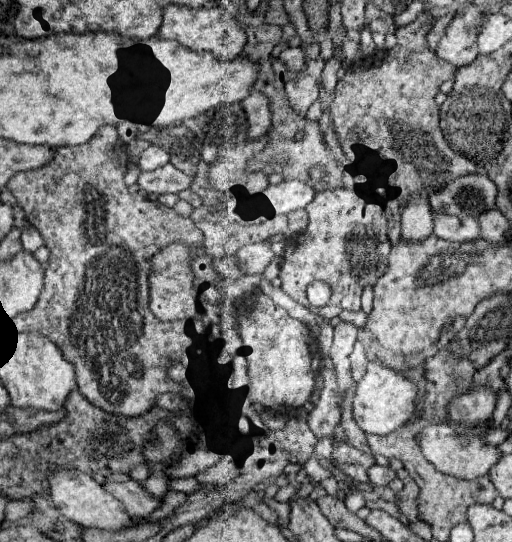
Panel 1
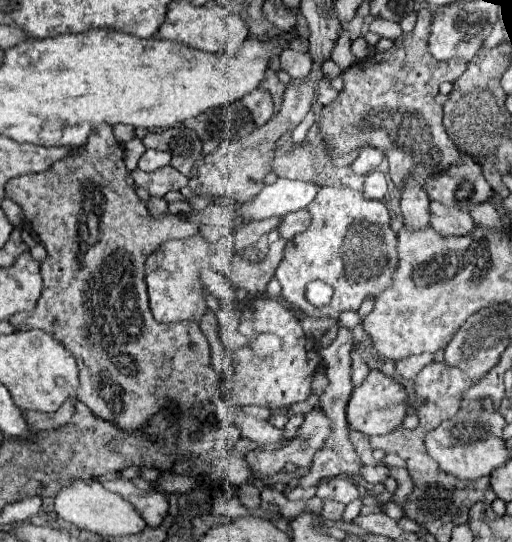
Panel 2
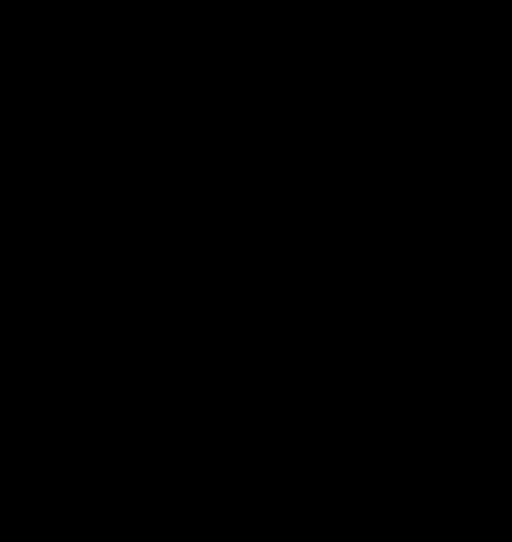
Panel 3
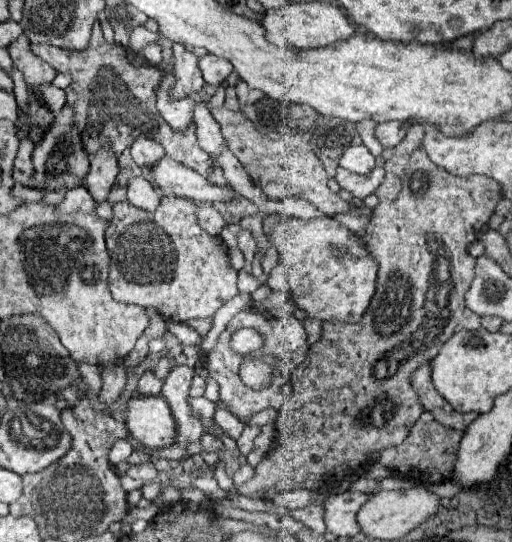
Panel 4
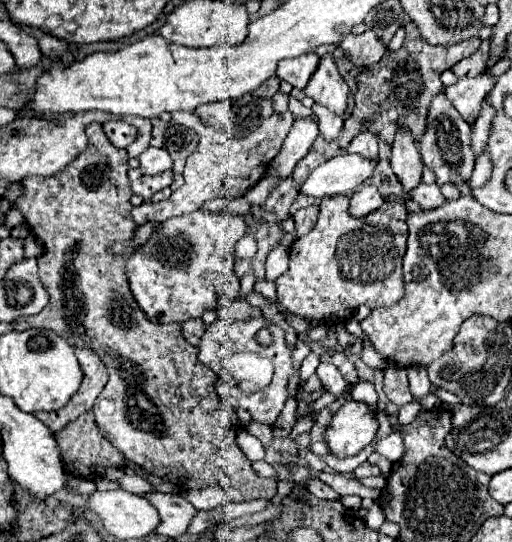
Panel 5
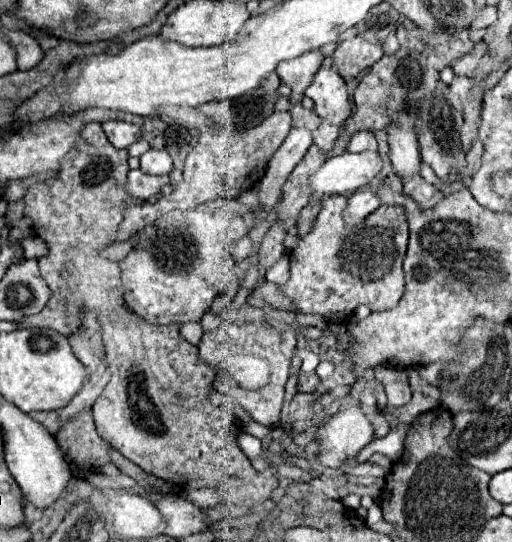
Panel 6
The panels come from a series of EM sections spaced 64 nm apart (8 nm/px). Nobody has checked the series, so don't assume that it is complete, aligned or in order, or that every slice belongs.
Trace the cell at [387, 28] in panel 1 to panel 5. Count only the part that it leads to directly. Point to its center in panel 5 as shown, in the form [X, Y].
[365, 50]

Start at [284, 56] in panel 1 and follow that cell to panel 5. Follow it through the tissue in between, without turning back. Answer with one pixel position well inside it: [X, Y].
[298, 71]

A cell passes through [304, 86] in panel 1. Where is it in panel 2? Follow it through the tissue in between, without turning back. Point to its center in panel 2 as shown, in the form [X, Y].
[237, 171]

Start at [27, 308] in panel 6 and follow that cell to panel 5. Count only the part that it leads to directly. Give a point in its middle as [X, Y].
[20, 294]

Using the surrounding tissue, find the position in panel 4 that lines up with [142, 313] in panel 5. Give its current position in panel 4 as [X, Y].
[369, 313]

